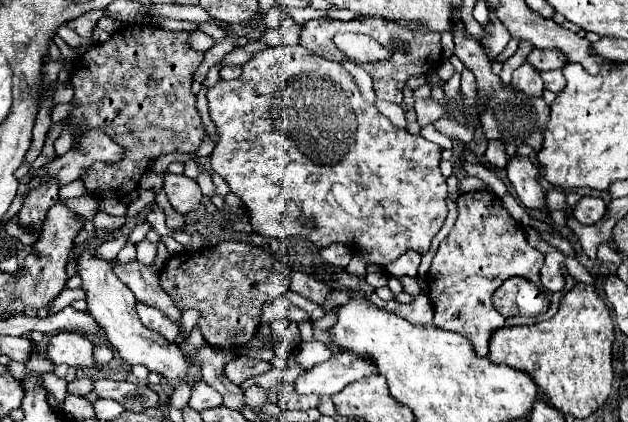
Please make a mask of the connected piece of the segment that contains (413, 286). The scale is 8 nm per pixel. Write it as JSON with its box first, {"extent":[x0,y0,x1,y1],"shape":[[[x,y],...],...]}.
{"extent":[397,276,421,298],"shape":[[[399,276],[397,280],[403,284],[403,290],[409,292],[411,296],[417,298],[417,296],[421,294],[421,290],[419,290],[419,280],[417,280],[415,276]]]}

